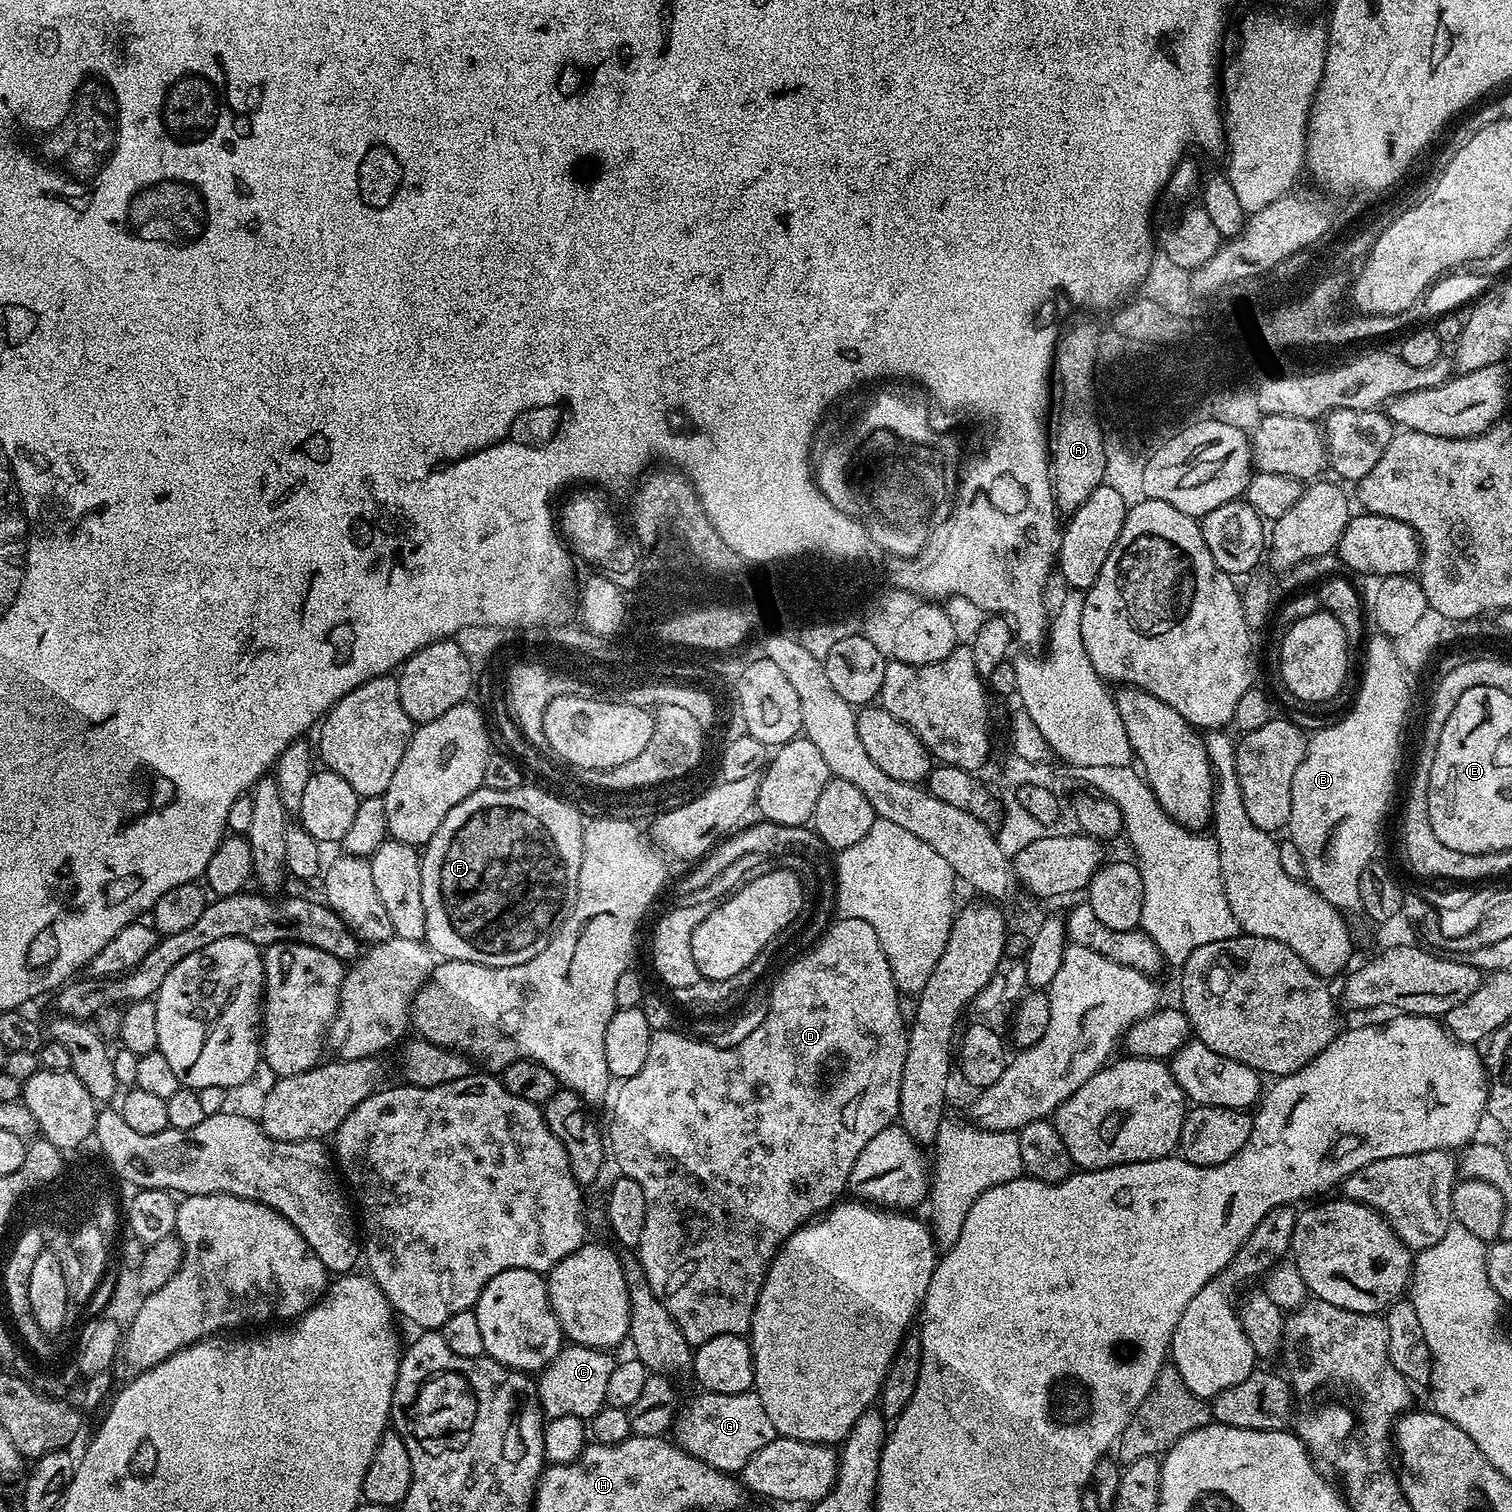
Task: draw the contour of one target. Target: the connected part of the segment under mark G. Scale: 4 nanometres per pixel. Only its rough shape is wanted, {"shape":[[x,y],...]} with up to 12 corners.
{"shape":[[754,1390],[701,1391],[676,1414],[675,1443],[739,1473],[777,1437]]}

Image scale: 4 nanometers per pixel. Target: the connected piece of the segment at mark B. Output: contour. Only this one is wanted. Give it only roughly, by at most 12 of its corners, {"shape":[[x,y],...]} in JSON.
{"shape":[[1369,639],[1352,709],[1307,737],[1287,835],[1359,913],[1396,784],[1408,680]]}

